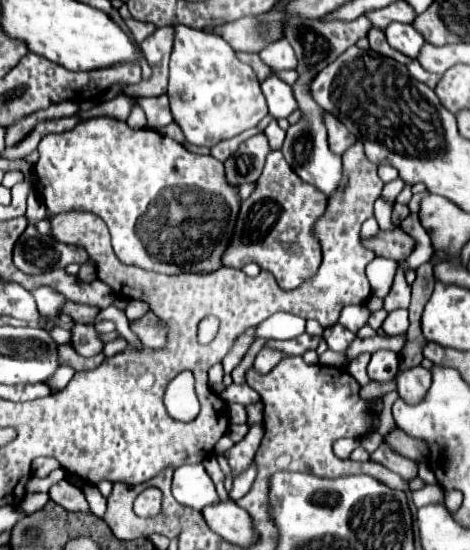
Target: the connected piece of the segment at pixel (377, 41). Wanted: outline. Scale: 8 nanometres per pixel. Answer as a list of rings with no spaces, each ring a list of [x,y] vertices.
[[[376,26],[370,28],[368,42],[370,42],[370,48],[372,48],[374,52],[378,52],[378,54],[384,54],[384,56],[388,56],[388,58],[394,58],[394,60],[398,60],[398,62],[402,62],[402,64],[408,64],[408,62],[410,62],[410,58],[406,58],[404,54],[398,54],[398,50],[394,50],[394,48],[386,42],[384,30],[378,30]]]

